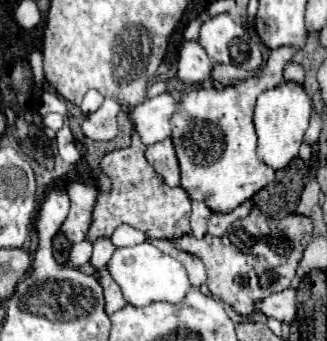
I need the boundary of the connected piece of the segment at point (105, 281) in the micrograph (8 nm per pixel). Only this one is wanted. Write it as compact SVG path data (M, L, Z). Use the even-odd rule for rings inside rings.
M102 268L100 272L98 272L98 278L100 278L100 284L102 284L102 288L104 288L104 310L106 310L106 314L110 316L110 314L114 314L116 310L120 310L126 302L124 302L124 298L122 298L122 292L120 292L120 288L118 288L118 284L112 280L112 276L108 274L108 270L106 268Z

